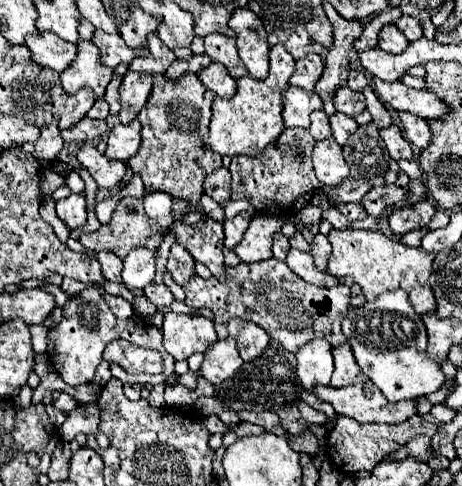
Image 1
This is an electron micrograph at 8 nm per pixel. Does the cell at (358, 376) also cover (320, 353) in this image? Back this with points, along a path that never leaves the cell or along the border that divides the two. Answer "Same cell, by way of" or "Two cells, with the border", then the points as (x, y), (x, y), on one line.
Two cells, with the border (330, 385), (330, 379), (332, 373), (334, 372), (334, 358), (332, 348)

